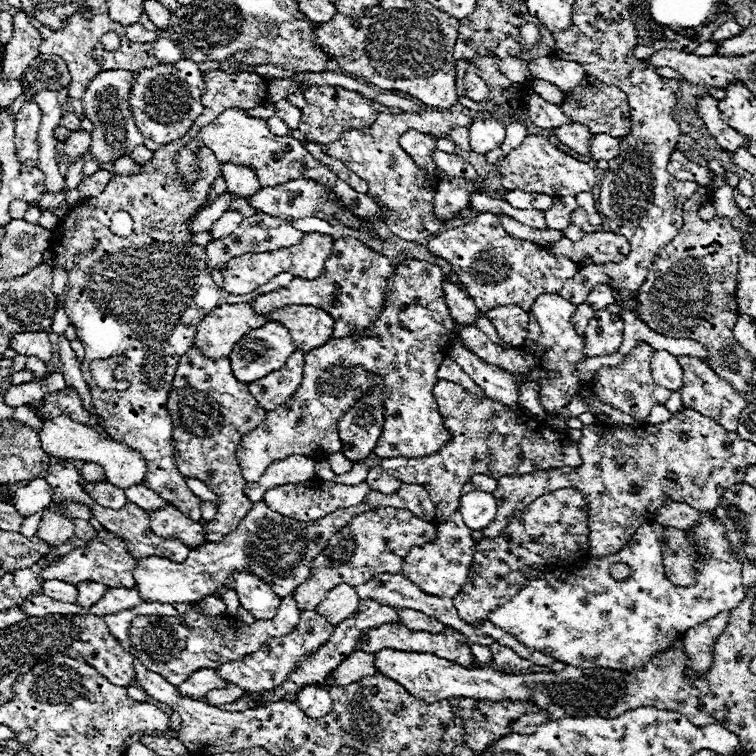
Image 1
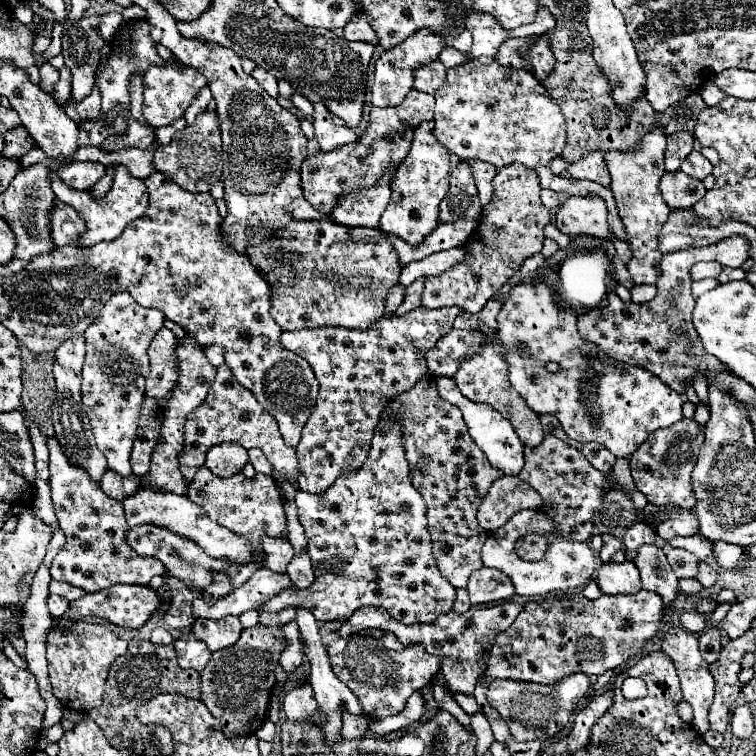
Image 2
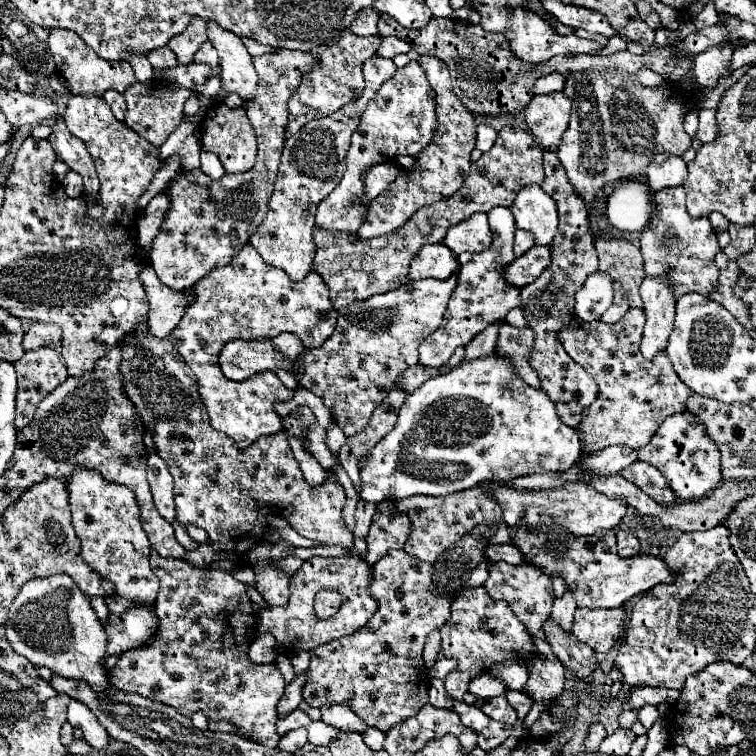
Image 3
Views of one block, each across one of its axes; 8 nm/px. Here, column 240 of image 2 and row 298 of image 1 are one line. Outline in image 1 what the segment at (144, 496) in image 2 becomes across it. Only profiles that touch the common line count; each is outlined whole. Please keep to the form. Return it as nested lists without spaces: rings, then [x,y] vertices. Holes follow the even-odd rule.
[[[542,294],[536,298],[532,312],[542,328],[542,334],[538,338],[538,344],[534,344],[536,348],[510,348],[504,350],[500,346],[496,346],[478,326],[468,326],[466,330],[462,330],[462,340],[466,340],[464,344],[474,350],[474,354],[488,362],[498,366],[500,370],[506,370],[508,374],[514,376],[514,380],[520,384],[534,380],[540,386],[540,402],[542,408],[546,412],[554,412],[560,408],[566,408],[570,404],[570,400],[580,392],[582,384],[578,380],[578,376],[574,374],[574,364],[586,360],[588,356],[584,354],[584,346],[586,340],[584,336],[580,336],[572,324],[572,316],[576,314],[576,306],[570,304],[568,300],[564,300],[558,294]]]

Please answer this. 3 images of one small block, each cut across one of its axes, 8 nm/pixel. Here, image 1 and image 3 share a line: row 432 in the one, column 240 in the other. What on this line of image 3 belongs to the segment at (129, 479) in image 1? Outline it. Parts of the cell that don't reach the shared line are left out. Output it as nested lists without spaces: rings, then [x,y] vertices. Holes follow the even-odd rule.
[[[208,22],[208,40],[220,56],[222,90],[214,98],[222,102],[228,94],[238,94],[244,104],[250,102],[256,96],[258,74],[252,66],[252,56],[248,54],[242,40],[228,30],[214,26],[214,22]]]

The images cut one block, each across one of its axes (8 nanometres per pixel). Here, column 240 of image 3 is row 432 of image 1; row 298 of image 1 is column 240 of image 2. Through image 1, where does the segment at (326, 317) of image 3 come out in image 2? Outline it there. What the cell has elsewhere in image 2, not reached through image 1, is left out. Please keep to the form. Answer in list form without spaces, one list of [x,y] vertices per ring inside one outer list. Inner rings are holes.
[[[226,364],[218,366],[218,374],[214,384],[208,390],[210,394],[206,394],[206,400],[202,402],[202,406],[198,406],[192,414],[188,414],[186,418],[186,426],[184,426],[184,450],[178,456],[180,462],[180,470],[182,476],[186,478],[186,486],[192,482],[196,470],[204,464],[204,456],[206,450],[222,444],[222,442],[238,442],[244,448],[260,448],[268,462],[282,474],[290,476],[292,482],[296,482],[296,474],[298,474],[298,462],[296,462],[296,452],[292,446],[286,446],[282,440],[282,434],[278,430],[278,424],[274,422],[274,418],[266,412],[266,408],[250,394],[250,390],[242,388],[234,374],[230,372],[230,368]]]

